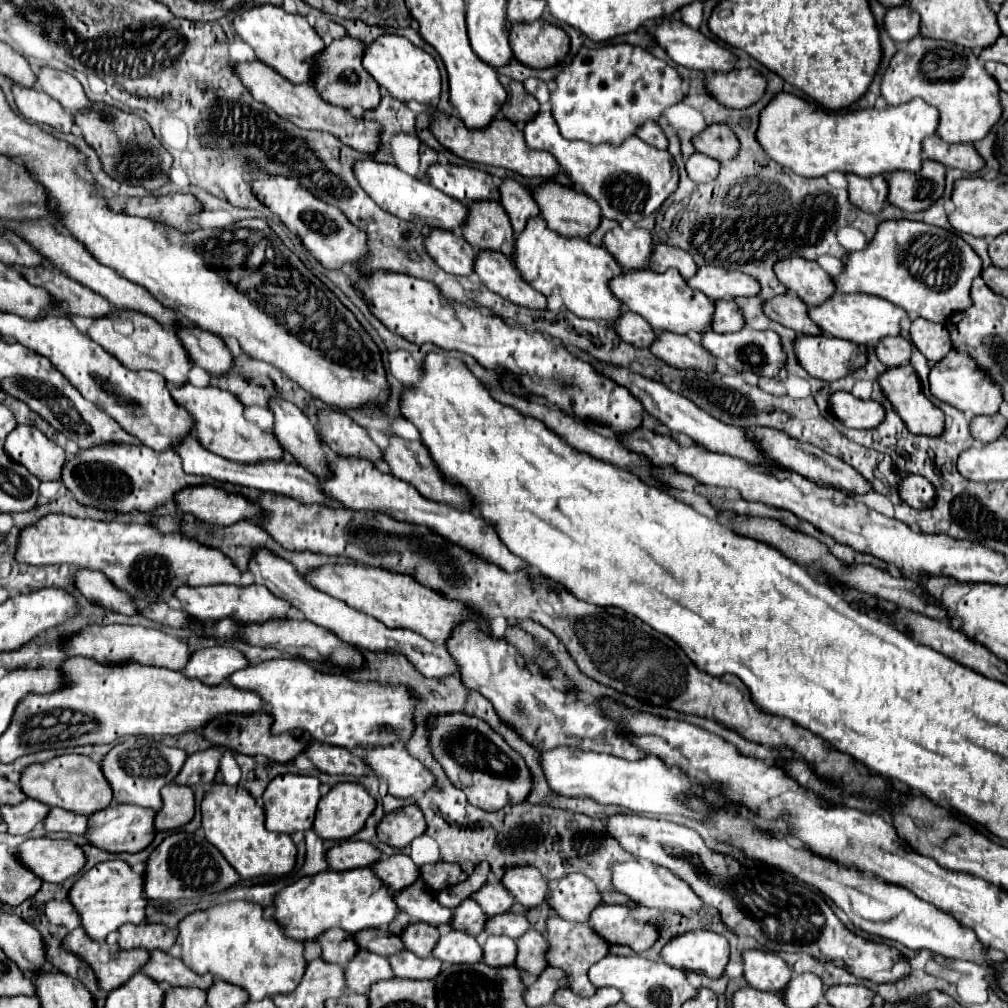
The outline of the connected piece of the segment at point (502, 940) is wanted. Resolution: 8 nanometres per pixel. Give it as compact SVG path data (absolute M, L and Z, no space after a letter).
M489 936L483 946L483 952L485 952L485 960L483 960L485 964L503 968L503 966L515 964L517 944L507 936Z

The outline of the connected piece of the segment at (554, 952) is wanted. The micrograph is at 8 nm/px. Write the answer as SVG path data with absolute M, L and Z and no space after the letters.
M551 916L547 920L547 936L549 936L549 944L551 944L549 962L553 966L561 968L569 976L569 988L573 992L577 992L579 996L593 996L597 992L597 988L589 982L587 972L595 962L599 962L601 958L605 958L609 954L609 942L603 936L599 936L591 926L565 922L559 916Z

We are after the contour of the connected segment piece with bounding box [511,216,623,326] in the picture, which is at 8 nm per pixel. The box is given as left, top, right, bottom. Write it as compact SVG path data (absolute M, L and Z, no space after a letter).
M537 216L537 220L529 220L525 232L517 236L511 260L521 268L521 274L537 292L549 296L553 290L559 290L563 304L581 318L603 320L611 326L623 314L621 300L615 298L609 288L609 282L623 274L619 262L605 248L593 246L585 238L559 236L547 228L541 216Z

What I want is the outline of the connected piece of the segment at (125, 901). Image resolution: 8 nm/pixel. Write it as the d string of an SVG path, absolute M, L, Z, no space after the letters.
M111 860L87 870L71 888L69 900L77 908L85 932L89 932L93 940L103 942L107 934L117 930L121 924L141 924L145 920L147 898L143 894L143 886L145 874L137 874L125 860Z

